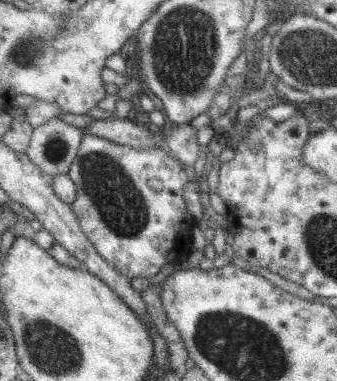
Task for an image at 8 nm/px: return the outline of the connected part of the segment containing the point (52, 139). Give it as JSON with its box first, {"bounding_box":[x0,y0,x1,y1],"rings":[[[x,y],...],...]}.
{"bounding_box":[26,119,85,174],"rings":[[[55,119],[35,128],[26,154],[47,174],[69,174],[85,136],[84,129]]]}

